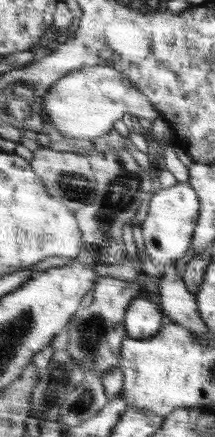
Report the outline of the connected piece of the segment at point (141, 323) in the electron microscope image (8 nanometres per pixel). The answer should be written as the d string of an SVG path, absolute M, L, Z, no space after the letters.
M145 294L131 300L124 317L128 337L147 339L153 337L166 322L158 305L146 298Z

